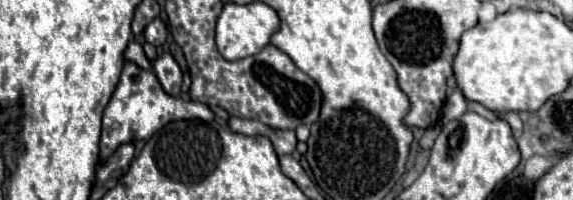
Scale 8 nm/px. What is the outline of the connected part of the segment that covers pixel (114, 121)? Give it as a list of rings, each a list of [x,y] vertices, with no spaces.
[[[125,62],[119,84],[103,112],[103,130],[101,130],[101,154],[99,162],[103,164],[123,142],[137,142],[137,140],[149,140],[155,130],[163,128],[167,122],[175,120],[213,120],[213,112],[193,100],[181,100],[175,96],[169,96],[153,70],[139,70],[133,62]]]

